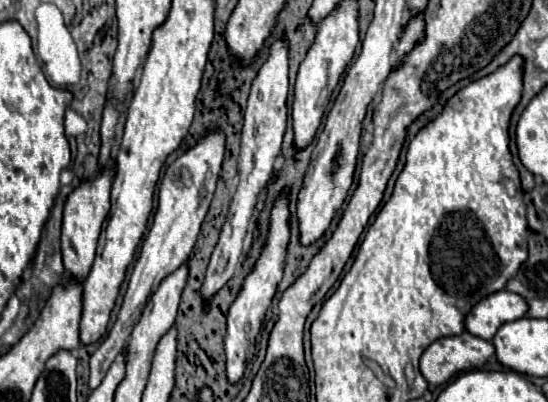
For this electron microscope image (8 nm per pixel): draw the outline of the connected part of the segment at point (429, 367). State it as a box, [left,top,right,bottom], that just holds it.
[419,332,495,384]

